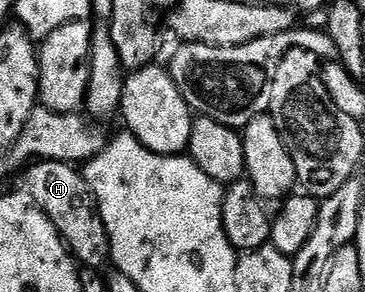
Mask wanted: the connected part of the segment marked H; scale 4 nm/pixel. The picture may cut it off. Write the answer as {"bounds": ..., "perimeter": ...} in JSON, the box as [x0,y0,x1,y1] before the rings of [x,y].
{"bounds":[23,161,110,270],"perimeter":[[[41,161],[29,164],[23,170],[24,173],[24,189],[28,192],[27,200],[36,208],[41,209],[50,219],[50,223],[54,223],[56,230],[60,232],[61,237],[70,246],[70,252],[77,262],[85,270],[100,269],[104,264],[109,264],[110,250],[108,248],[108,232],[100,218],[100,210],[96,208],[96,198],[92,195],[84,174],[75,164],[67,161]]]}

